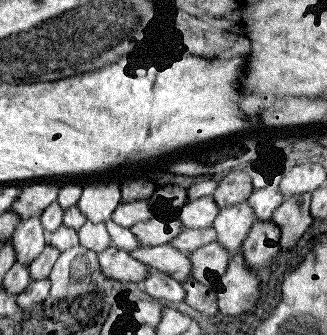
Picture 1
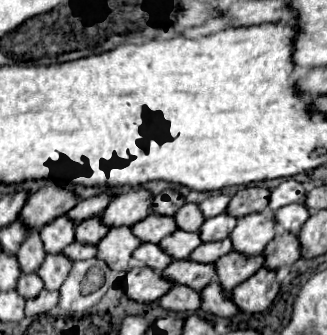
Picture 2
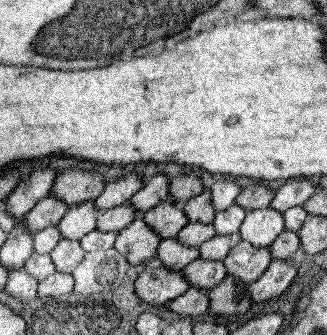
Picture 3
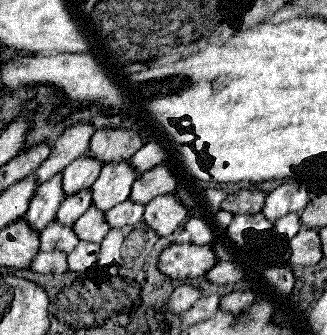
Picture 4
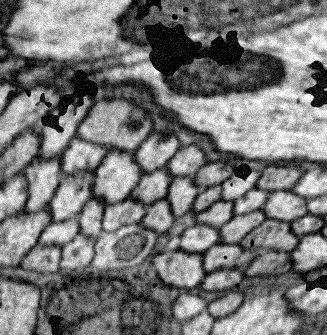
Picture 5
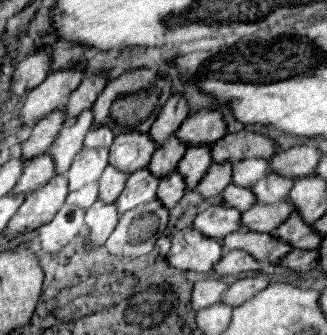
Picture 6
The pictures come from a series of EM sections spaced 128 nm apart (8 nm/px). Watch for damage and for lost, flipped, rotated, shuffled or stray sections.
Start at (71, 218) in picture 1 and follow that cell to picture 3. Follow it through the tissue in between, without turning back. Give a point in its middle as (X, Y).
(113, 220)

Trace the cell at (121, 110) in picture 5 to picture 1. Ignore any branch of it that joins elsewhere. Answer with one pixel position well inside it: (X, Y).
(34, 200)

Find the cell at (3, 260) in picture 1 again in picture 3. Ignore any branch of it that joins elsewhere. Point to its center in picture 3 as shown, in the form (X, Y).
(19, 246)

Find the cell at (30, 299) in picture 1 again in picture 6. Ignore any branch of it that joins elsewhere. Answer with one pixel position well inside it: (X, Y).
(102, 219)

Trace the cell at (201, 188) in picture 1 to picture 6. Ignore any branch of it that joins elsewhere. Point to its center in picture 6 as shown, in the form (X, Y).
(245, 173)

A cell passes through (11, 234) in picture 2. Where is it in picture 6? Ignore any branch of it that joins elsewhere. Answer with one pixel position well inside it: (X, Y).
(98, 136)

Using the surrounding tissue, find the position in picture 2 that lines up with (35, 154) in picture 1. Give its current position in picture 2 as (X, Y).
(29, 140)

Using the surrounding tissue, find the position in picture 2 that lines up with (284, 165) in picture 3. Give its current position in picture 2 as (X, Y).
(284, 161)

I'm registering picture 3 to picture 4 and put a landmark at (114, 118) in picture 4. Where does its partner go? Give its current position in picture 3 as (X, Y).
(100, 134)

